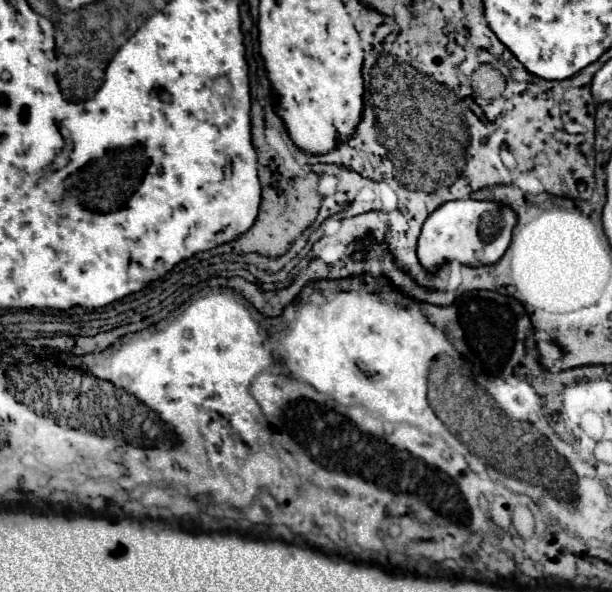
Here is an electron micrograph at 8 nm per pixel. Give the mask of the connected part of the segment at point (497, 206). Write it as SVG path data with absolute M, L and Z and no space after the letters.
M454 200L438 206L424 222L418 238L418 260L434 274L446 262L460 262L466 266L488 266L496 264L510 246L512 228L516 214L510 206L500 202L478 202L478 200Z

